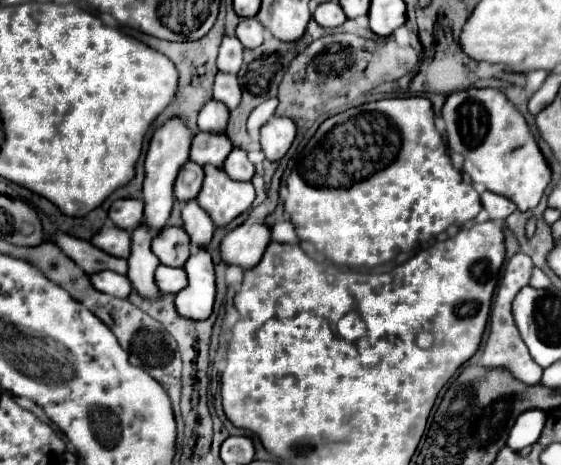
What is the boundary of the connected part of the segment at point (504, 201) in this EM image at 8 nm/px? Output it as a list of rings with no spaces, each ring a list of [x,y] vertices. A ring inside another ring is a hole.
[[[485,191],[481,193],[482,210],[477,215],[476,219],[479,222],[487,221],[487,213],[489,213],[489,219],[497,219],[497,221],[505,221],[517,207],[507,199],[507,197],[501,197],[501,195],[495,195],[491,191]]]

